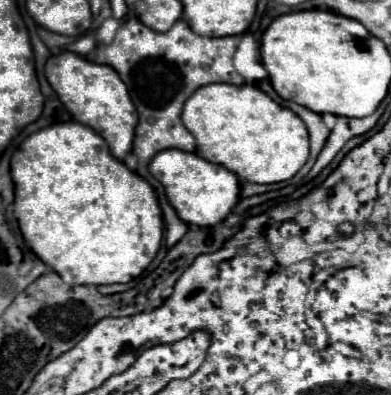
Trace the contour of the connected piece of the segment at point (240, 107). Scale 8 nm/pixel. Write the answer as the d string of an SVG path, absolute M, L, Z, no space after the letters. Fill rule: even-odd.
M208 84L184 104L184 126L198 142L198 154L234 172L240 180L274 184L290 180L308 160L310 144L304 122L252 84Z

